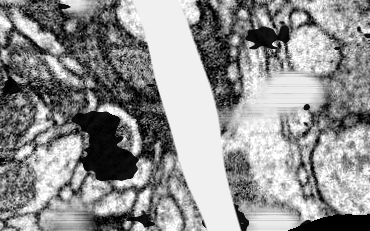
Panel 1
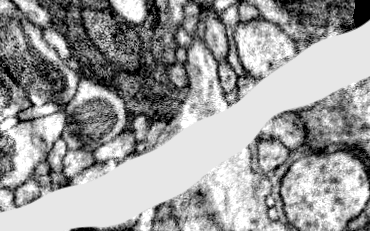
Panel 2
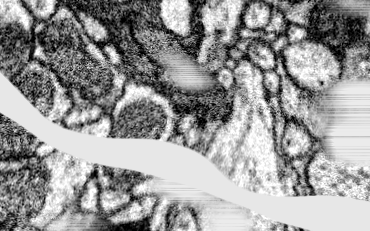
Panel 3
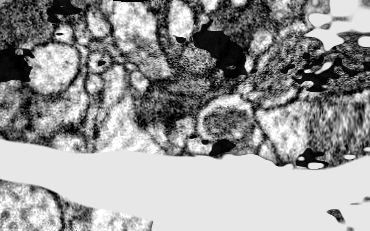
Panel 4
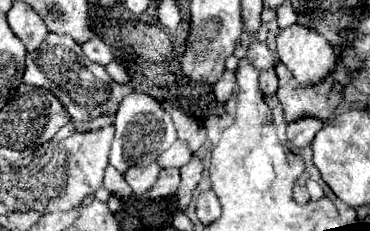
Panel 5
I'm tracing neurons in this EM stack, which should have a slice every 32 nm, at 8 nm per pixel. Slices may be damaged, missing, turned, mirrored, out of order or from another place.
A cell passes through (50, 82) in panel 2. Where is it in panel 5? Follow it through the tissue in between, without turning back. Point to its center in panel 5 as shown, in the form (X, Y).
(81, 85)

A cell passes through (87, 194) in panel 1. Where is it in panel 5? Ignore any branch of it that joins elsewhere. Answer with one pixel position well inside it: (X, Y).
(139, 179)

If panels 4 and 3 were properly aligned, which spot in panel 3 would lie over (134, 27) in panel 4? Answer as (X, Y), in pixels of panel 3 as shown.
(220, 20)

